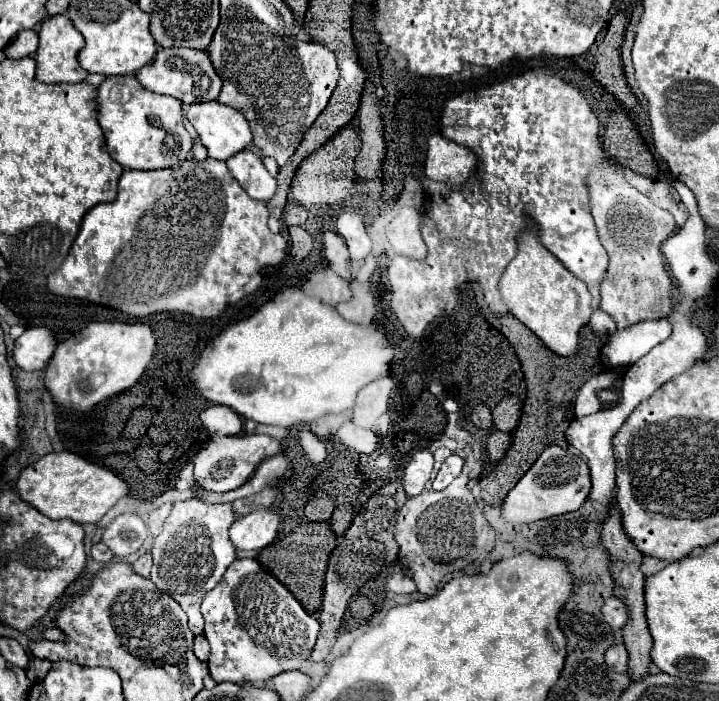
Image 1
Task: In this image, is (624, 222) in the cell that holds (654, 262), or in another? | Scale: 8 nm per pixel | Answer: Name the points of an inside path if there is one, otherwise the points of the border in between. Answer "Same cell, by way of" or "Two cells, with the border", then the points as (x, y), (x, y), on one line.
Same cell, by way of (644, 252)

